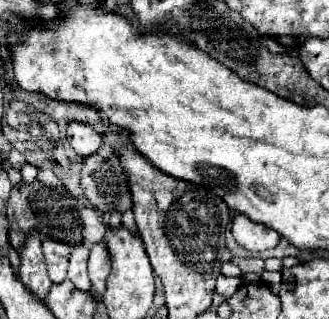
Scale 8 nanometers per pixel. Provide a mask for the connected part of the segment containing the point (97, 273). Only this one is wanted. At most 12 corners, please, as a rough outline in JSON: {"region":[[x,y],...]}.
{"region":[[99,242],[91,248],[91,292],[103,294],[111,272],[107,248]]}

